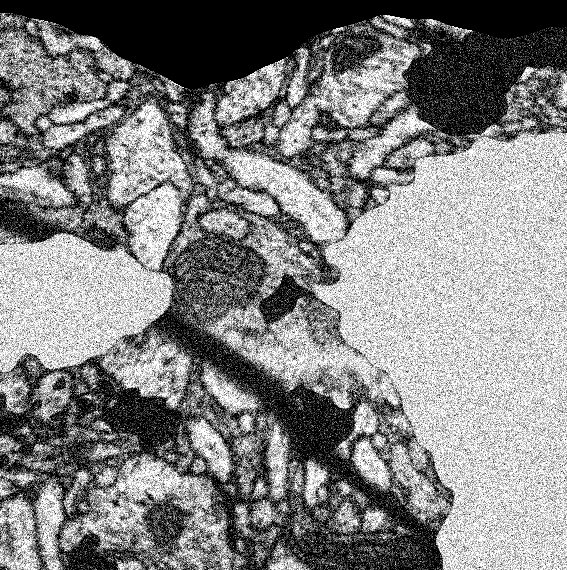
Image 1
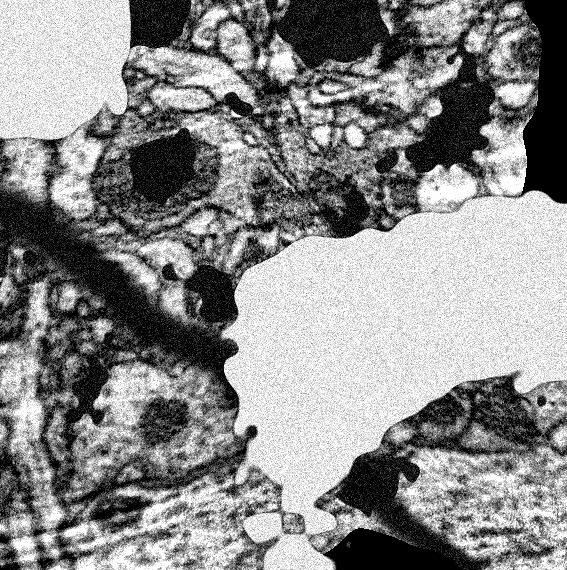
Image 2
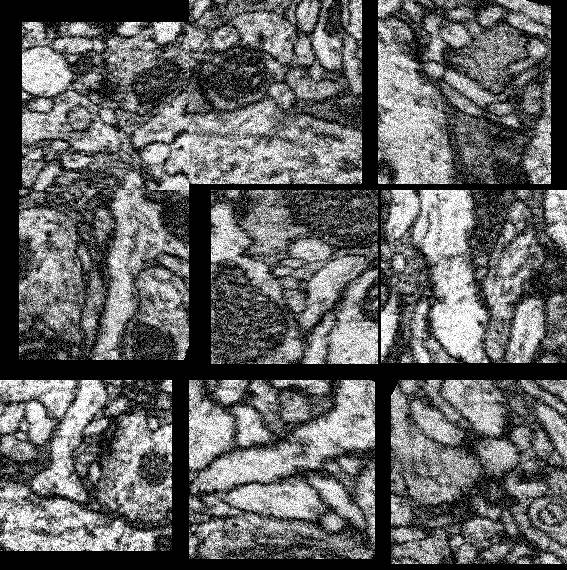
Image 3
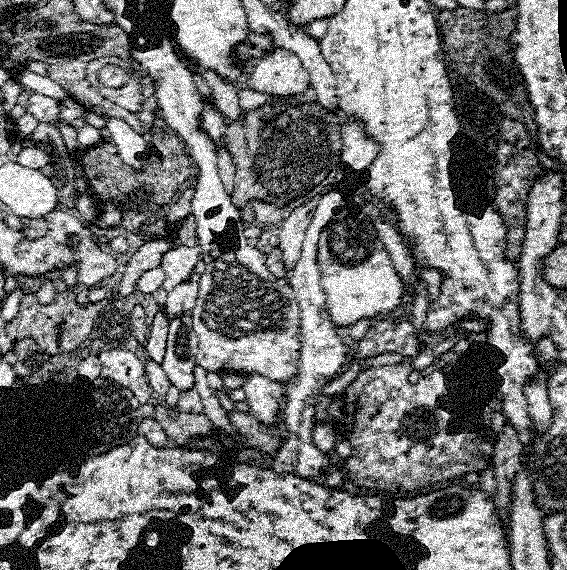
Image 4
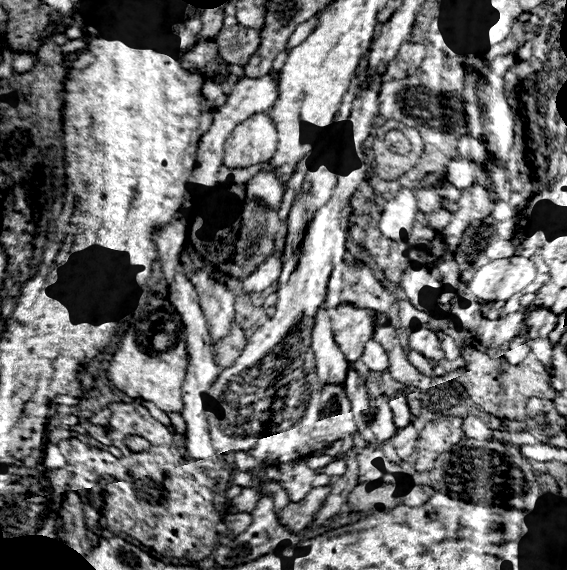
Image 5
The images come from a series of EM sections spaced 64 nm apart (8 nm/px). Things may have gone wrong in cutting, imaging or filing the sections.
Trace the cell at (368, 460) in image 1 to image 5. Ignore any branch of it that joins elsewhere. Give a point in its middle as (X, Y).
(333, 368)

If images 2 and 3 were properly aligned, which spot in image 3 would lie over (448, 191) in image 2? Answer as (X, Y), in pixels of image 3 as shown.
(38, 68)

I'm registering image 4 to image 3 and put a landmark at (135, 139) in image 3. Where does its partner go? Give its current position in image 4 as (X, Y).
(132, 268)

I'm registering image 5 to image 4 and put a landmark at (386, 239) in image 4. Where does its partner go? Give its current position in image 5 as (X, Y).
(121, 328)

